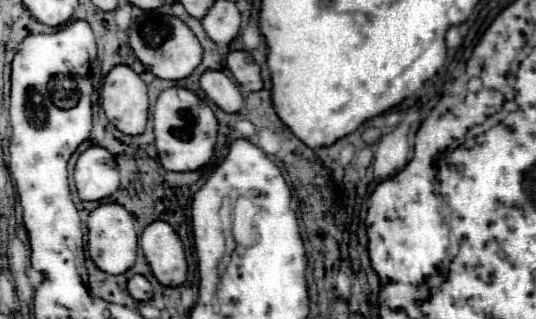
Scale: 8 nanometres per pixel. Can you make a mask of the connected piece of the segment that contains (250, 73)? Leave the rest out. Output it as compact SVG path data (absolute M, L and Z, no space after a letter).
M242 50L230 52L226 58L226 66L244 90L260 90L262 88L260 66L252 60L252 56L248 52L242 52Z

